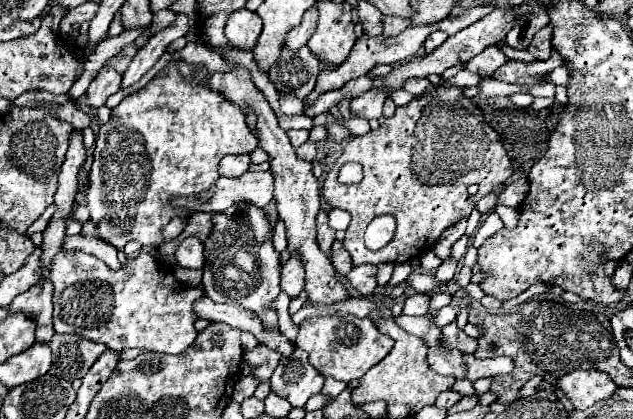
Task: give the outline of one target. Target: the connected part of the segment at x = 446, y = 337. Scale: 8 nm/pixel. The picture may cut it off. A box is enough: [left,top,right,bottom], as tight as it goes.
[442,322,476,354]

